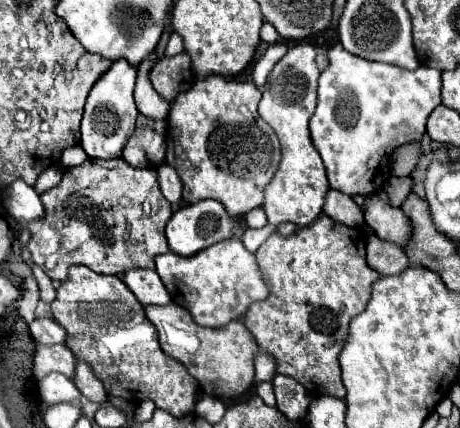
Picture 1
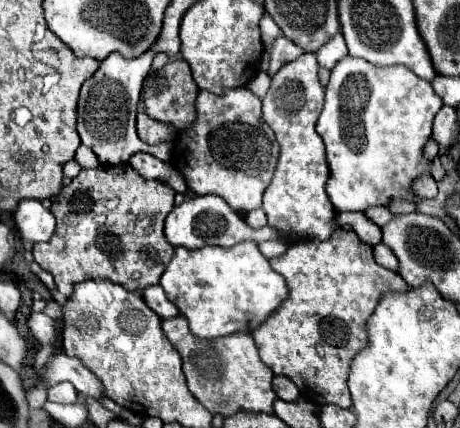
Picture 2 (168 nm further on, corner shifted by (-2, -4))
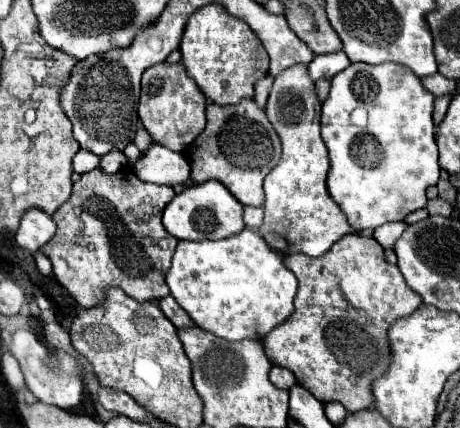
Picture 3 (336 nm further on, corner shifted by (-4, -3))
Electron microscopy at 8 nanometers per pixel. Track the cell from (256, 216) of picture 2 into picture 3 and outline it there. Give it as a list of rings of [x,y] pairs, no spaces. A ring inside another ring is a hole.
[[[244,207],[244,223],[250,229],[258,229],[264,221],[264,207]]]

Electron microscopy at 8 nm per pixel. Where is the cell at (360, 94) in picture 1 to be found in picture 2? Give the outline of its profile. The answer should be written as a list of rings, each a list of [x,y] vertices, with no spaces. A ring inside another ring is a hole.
[[[352,56],[338,62],[326,86],[326,102],[316,124],[316,132],[326,144],[326,160],[330,168],[326,192],[334,208],[338,212],[366,212],[374,206],[390,206],[394,200],[422,202],[422,198],[412,192],[412,184],[424,174],[430,174],[432,162],[422,154],[428,138],[432,136],[432,122],[440,108],[442,100],[432,90],[432,84],[418,78],[406,66],[378,68]]]

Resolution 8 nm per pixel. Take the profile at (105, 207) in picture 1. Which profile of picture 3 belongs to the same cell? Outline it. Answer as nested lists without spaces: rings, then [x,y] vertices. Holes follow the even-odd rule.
[[[130,165],[122,167],[114,175],[104,173],[102,169],[88,171],[72,185],[70,199],[52,215],[58,231],[52,237],[52,243],[46,243],[40,251],[48,255],[54,267],[54,277],[76,299],[76,303],[82,307],[94,307],[104,299],[106,287],[120,287],[136,301],[154,301],[170,293],[164,277],[178,241],[164,229],[162,213],[174,195],[172,187],[140,181]]]

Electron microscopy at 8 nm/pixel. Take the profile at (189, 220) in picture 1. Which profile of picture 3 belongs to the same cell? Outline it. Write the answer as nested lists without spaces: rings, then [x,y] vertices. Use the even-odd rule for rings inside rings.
[[[206,181],[200,185],[186,187],[178,193],[164,211],[164,227],[178,241],[206,241],[206,239],[226,239],[246,229],[242,219],[242,205],[232,193],[218,181]]]

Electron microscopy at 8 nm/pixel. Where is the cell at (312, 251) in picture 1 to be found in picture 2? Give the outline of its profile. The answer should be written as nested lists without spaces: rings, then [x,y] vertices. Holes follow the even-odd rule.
[[[336,230],[326,242],[300,242],[290,246],[282,256],[270,260],[272,268],[286,278],[290,296],[280,304],[280,308],[268,316],[268,320],[252,332],[256,348],[264,364],[274,372],[290,378],[302,398],[314,402],[316,406],[336,404],[340,408],[350,408],[352,398],[348,392],[348,372],[354,356],[366,346],[366,320],[374,312],[378,300],[388,292],[408,292],[408,284],[398,272],[390,272],[374,262],[372,246],[364,244],[352,230]]]

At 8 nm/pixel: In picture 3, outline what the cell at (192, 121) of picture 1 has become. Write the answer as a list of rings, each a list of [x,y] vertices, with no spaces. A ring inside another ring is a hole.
[[[246,97],[238,105],[230,105],[230,109],[210,103],[206,107],[206,115],[206,129],[182,151],[192,167],[192,183],[214,179],[220,181],[242,205],[262,205],[262,181],[280,159],[280,139],[266,113],[252,97]]]

